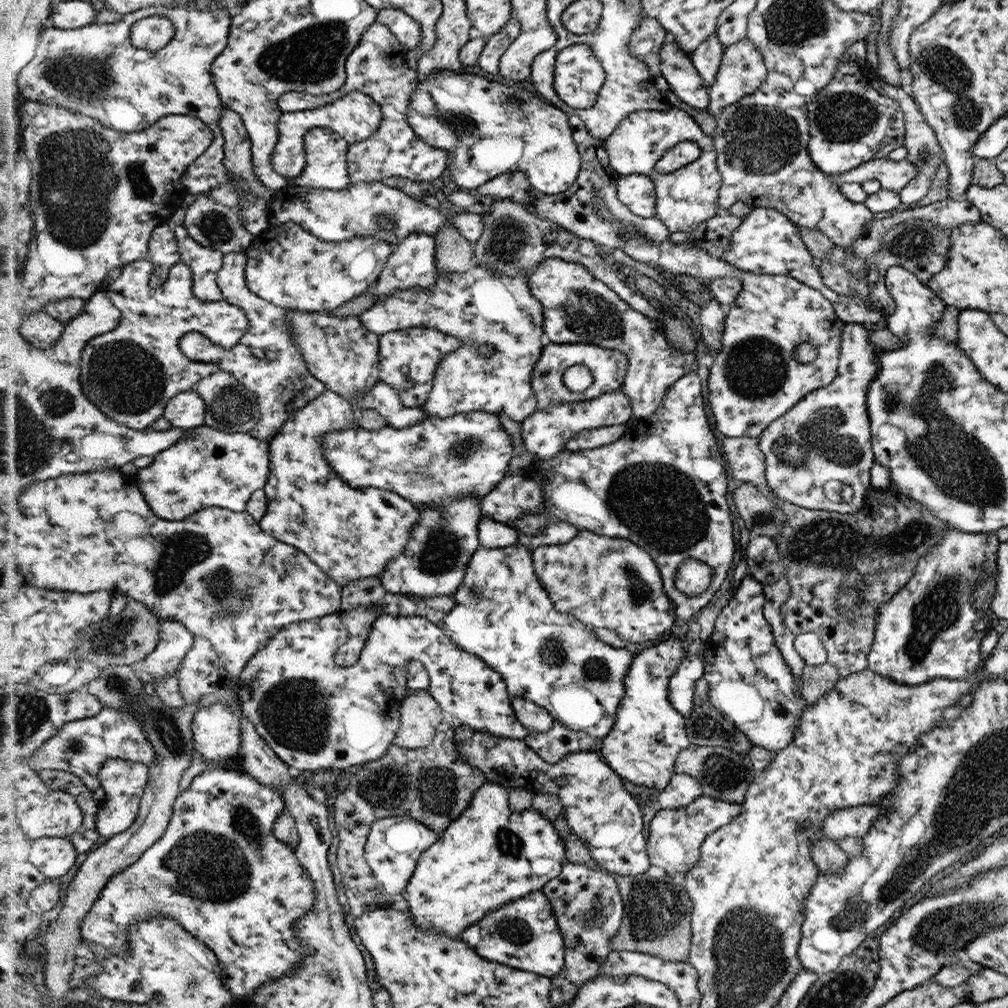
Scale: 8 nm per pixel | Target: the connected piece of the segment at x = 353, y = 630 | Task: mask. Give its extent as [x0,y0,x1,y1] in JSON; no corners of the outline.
[336,577,402,667]

